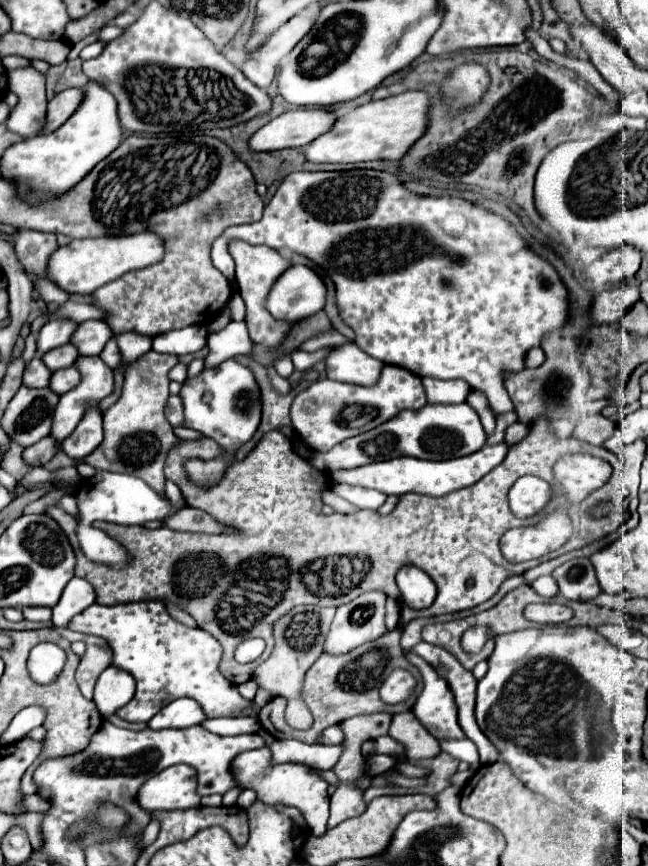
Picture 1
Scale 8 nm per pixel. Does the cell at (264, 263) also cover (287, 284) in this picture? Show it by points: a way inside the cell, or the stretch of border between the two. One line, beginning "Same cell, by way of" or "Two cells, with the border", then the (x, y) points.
Two cells, with the border (293, 266), (274, 283), (268, 295), (266, 307), (276, 319), (300, 321)

